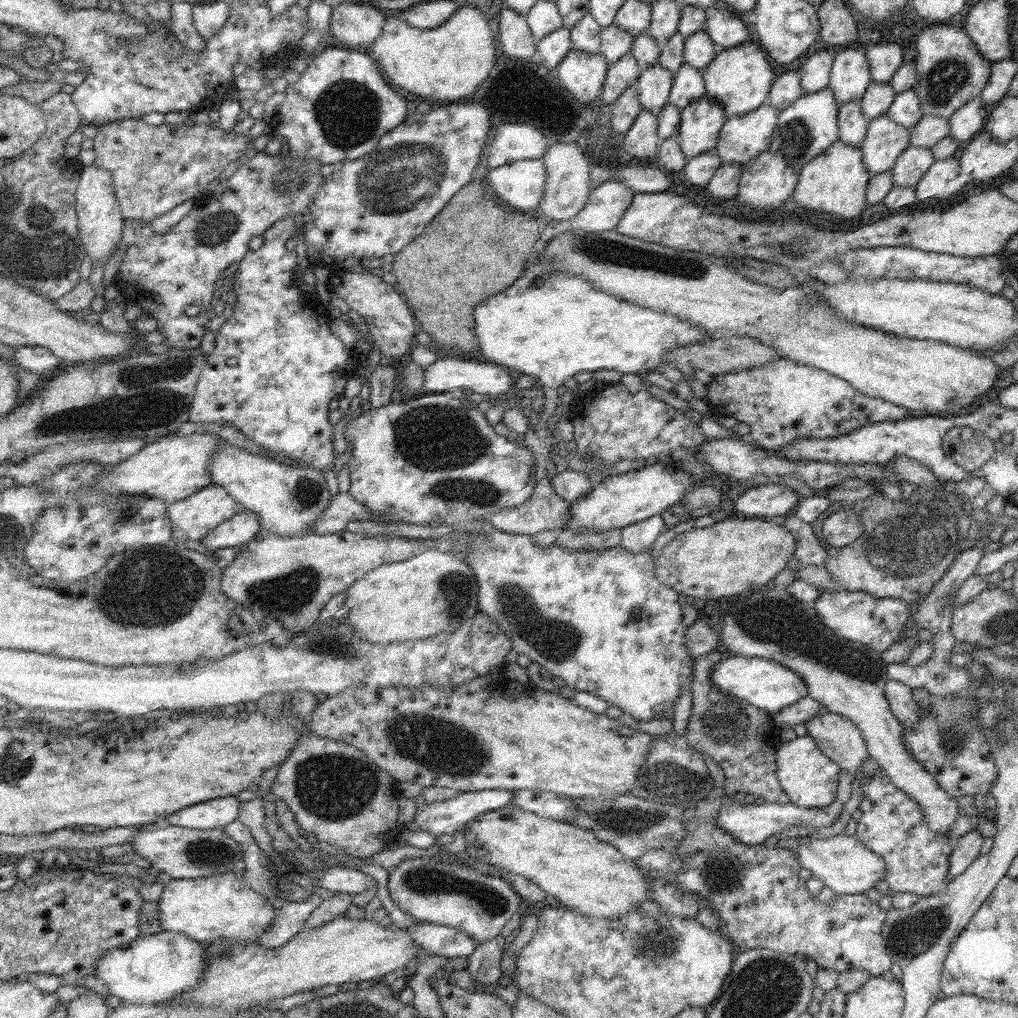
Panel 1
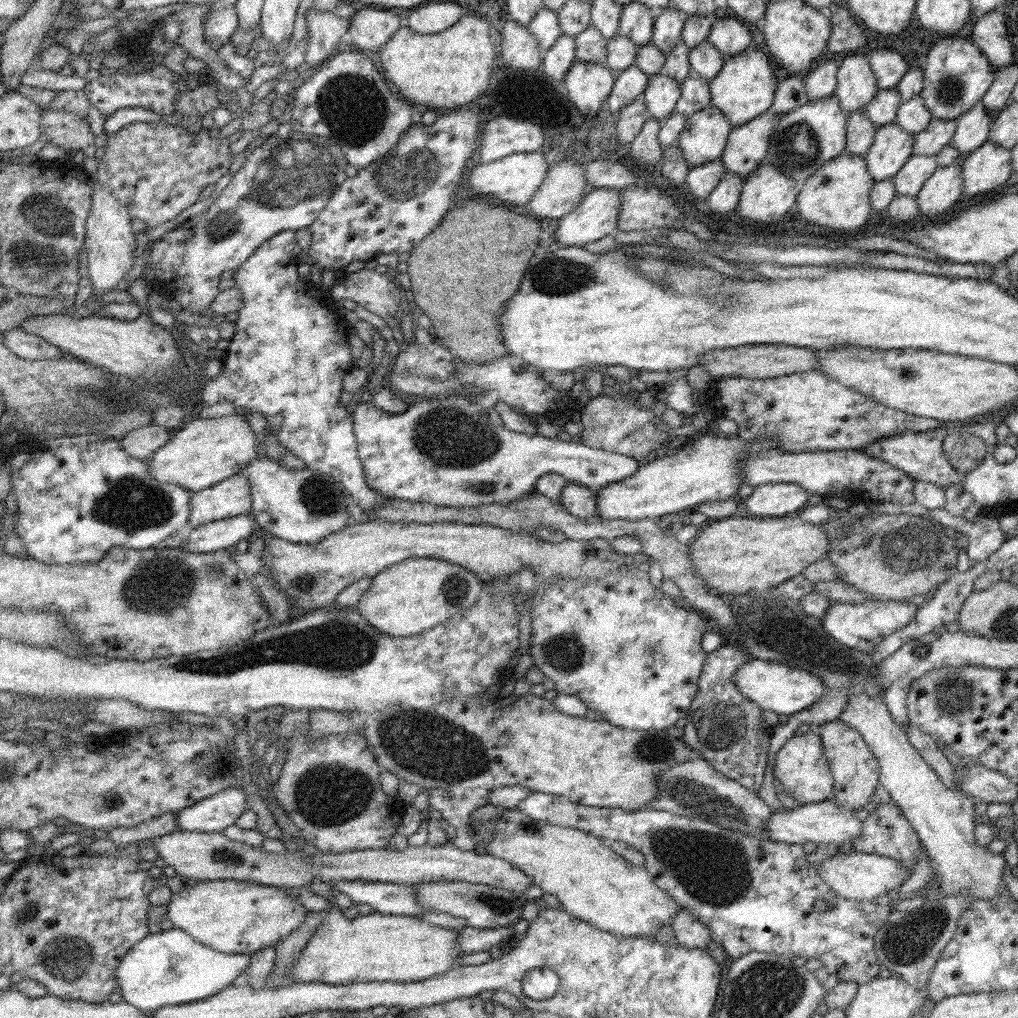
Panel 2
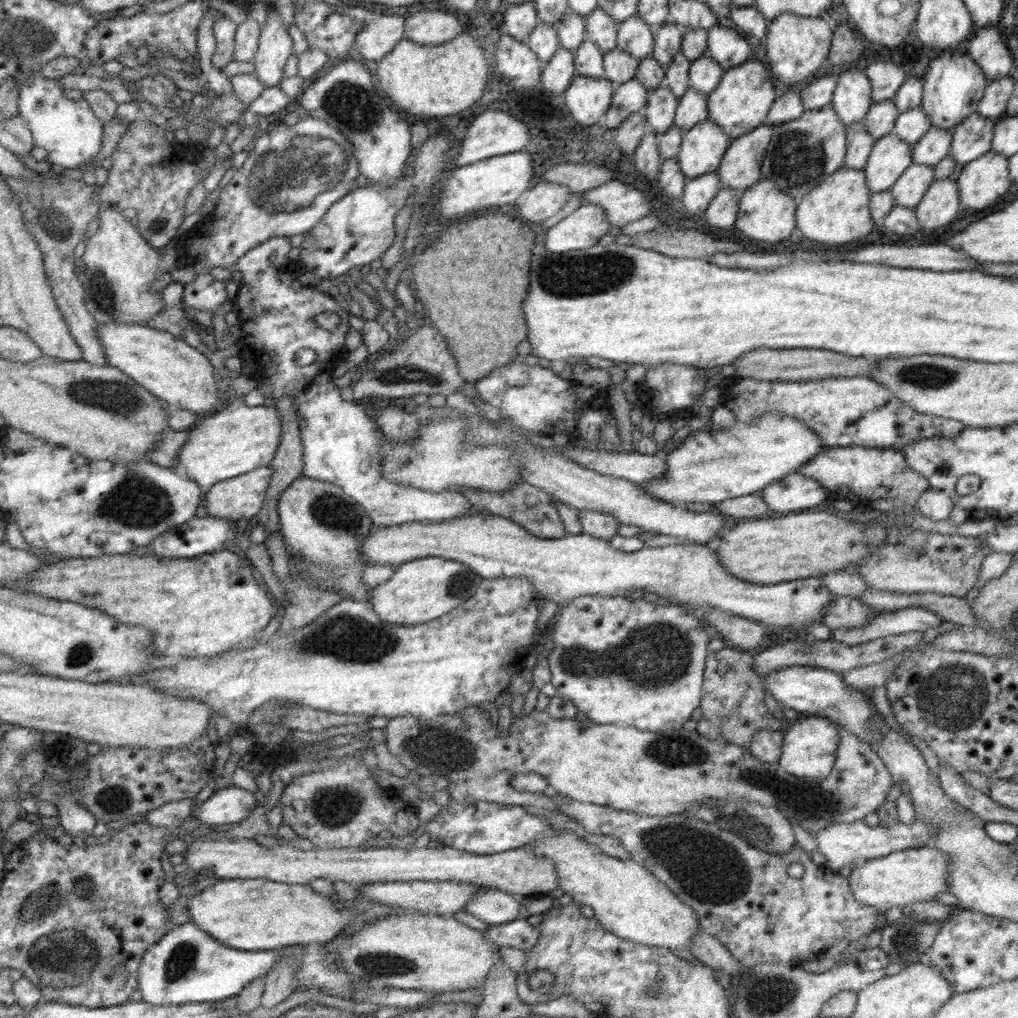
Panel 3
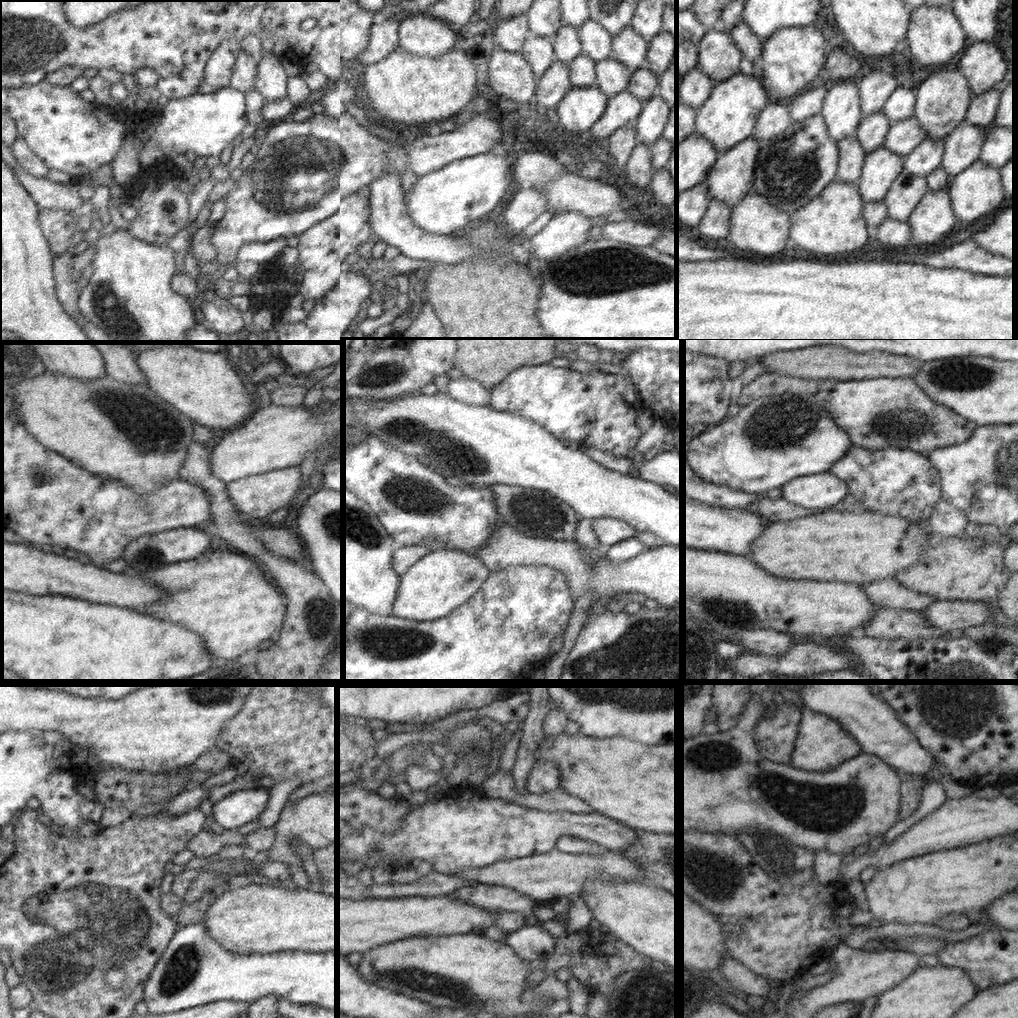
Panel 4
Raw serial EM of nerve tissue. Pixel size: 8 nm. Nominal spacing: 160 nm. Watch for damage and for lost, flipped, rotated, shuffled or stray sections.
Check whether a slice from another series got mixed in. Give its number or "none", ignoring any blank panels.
none

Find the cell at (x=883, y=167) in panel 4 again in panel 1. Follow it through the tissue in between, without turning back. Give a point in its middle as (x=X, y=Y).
(x=884, y=141)

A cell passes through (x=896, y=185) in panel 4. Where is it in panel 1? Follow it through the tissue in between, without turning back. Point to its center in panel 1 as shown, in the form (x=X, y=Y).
(x=911, y=166)

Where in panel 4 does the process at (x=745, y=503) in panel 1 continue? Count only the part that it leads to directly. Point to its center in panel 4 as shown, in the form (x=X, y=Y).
(x=817, y=491)

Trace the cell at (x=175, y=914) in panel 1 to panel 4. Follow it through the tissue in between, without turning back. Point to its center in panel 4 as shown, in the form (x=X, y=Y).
(x=257, y=919)

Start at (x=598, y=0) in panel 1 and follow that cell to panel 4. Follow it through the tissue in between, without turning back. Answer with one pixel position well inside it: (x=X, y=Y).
(x=594, y=42)

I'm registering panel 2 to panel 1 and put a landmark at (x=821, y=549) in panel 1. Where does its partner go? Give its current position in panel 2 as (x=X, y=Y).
(x=815, y=553)

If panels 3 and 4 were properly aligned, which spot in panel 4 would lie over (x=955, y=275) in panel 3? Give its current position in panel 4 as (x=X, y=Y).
(x=948, y=274)

